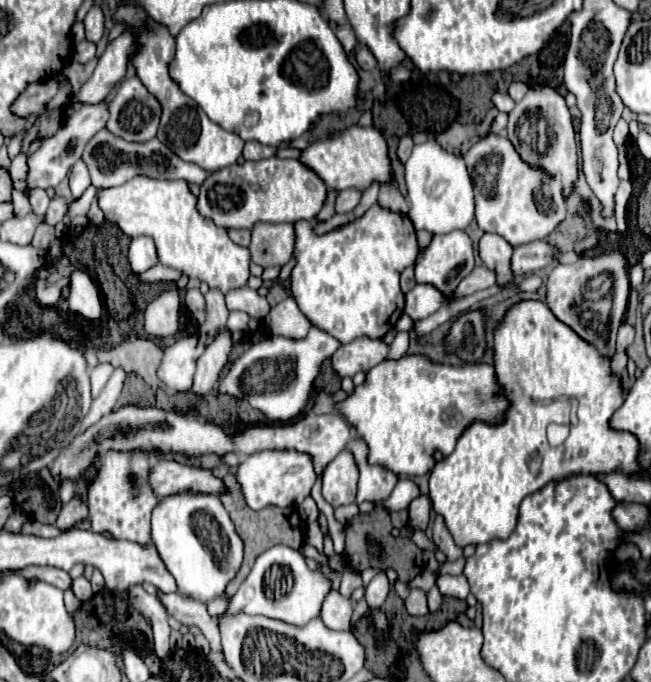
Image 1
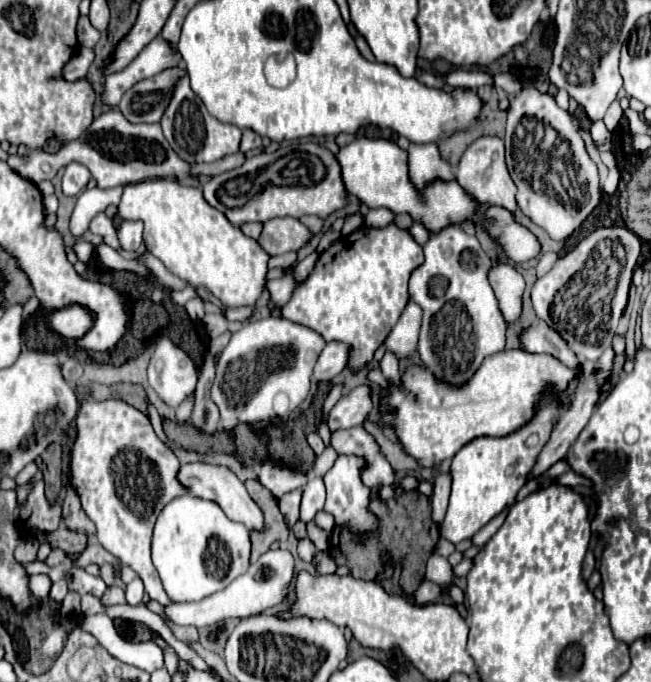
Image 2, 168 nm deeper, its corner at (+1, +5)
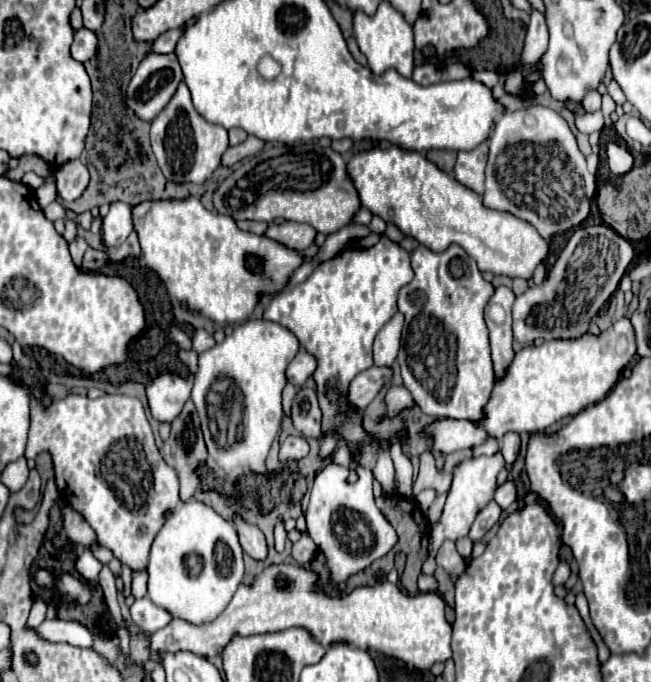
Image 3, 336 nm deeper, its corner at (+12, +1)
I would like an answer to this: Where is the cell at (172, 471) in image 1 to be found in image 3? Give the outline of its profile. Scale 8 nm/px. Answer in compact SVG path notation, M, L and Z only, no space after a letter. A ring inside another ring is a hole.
M234 515L234 517L232 517L232 523L234 523L236 533L238 533L238 537L240 537L242 549L244 549L250 557L254 557L254 559L264 559L266 553L268 553L268 551L266 551L264 533L262 533L256 525L252 525L250 521L246 521L244 517L240 517L240 515Z

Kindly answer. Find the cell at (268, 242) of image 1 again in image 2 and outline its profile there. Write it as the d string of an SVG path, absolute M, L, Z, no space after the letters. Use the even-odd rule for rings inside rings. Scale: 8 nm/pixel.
M293 217L271 219L263 225L263 233L259 237L259 245L269 255L283 255L287 251L299 251L311 241L311 231Z

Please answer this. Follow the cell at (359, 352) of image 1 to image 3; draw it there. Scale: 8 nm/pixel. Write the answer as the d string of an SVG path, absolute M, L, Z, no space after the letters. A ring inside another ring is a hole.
M304 349L298 351L296 359L292 359L292 363L288 367L288 381L294 383L296 387L304 387L306 379L310 379L314 375L316 365L318 365L318 361L314 355L310 355Z

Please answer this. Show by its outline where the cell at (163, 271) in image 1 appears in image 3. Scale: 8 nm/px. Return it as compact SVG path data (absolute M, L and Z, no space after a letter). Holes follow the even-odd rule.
M66 211L66 217L79 224L85 230L90 230L94 217L92 216L91 212L84 212L80 215L75 214L73 211Z

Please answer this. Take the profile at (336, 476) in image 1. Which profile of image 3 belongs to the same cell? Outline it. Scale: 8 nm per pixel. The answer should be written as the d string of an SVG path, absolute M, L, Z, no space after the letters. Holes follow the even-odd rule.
M328 463L316 475L306 513L308 535L318 545L318 549L324 551L332 573L332 581L338 583L340 587L350 575L366 569L372 561L386 555L398 541L394 527L384 519L384 515L374 503L372 471L366 467L358 467L356 473L358 473L356 483L350 483L348 467Z

